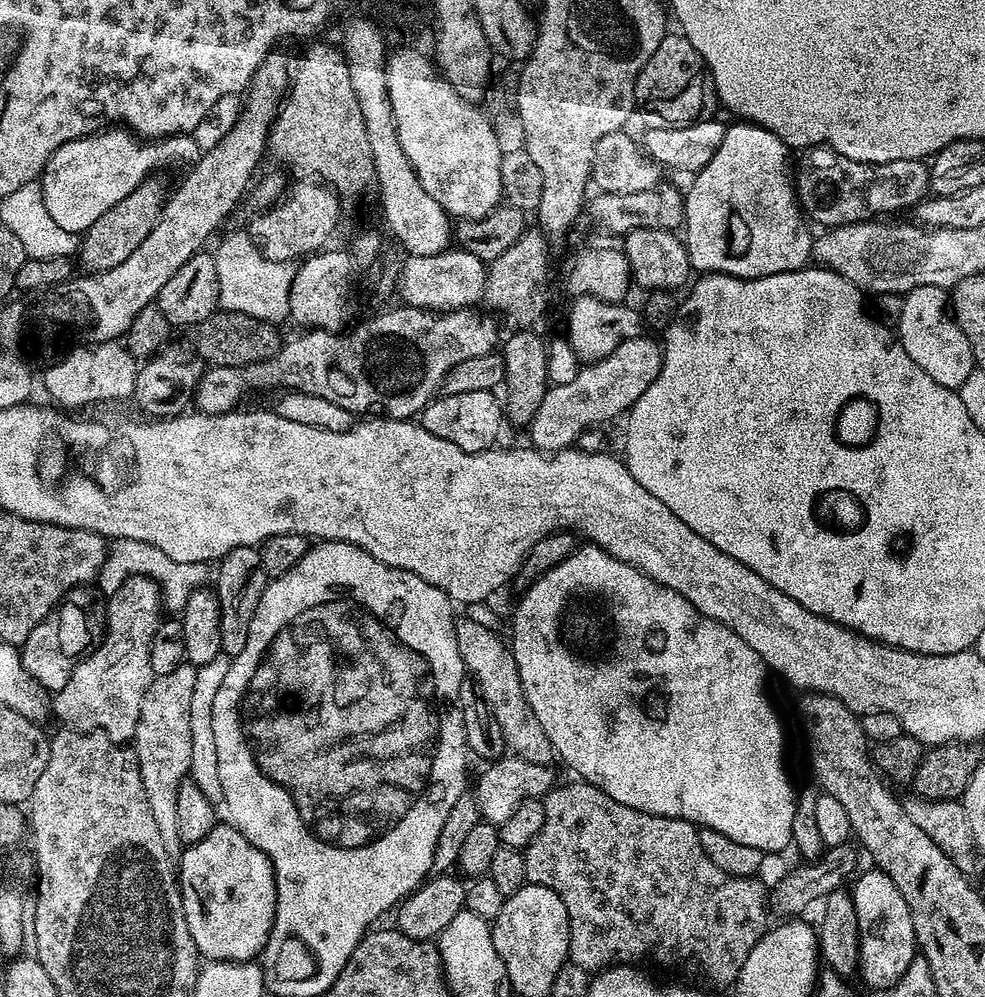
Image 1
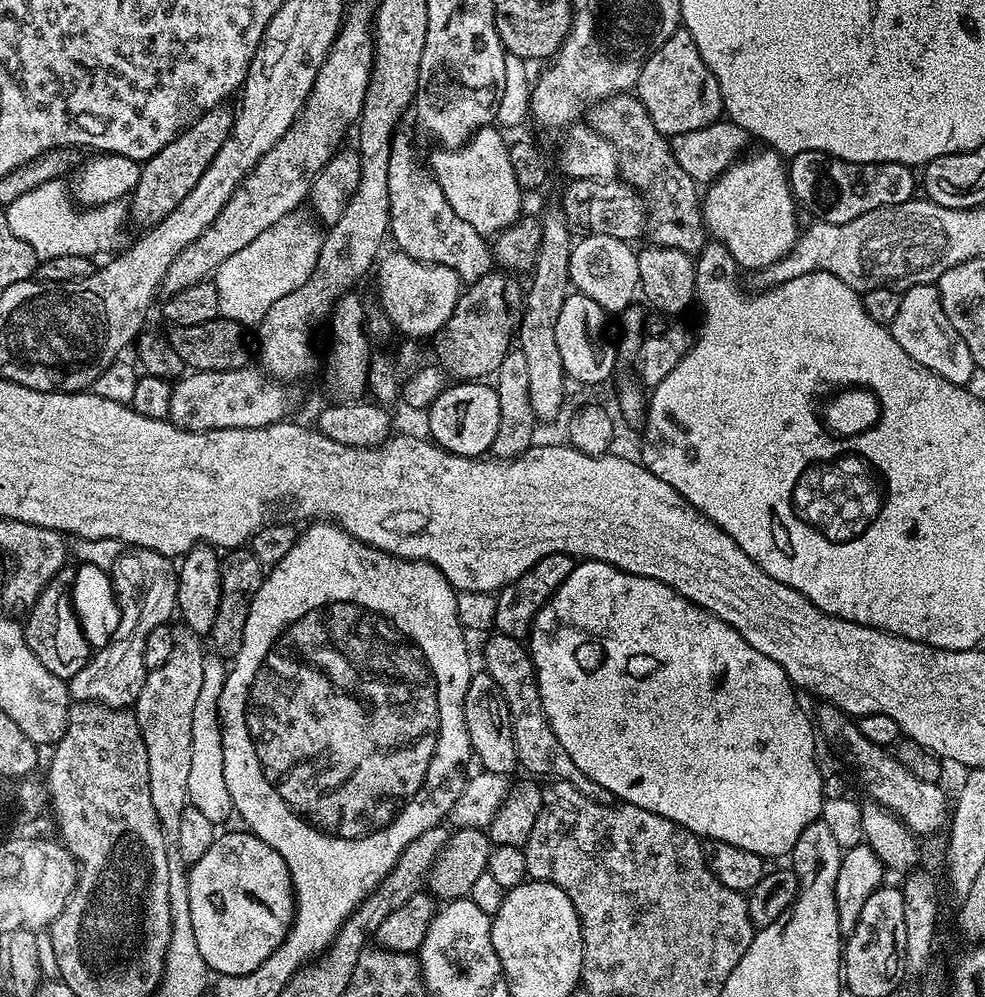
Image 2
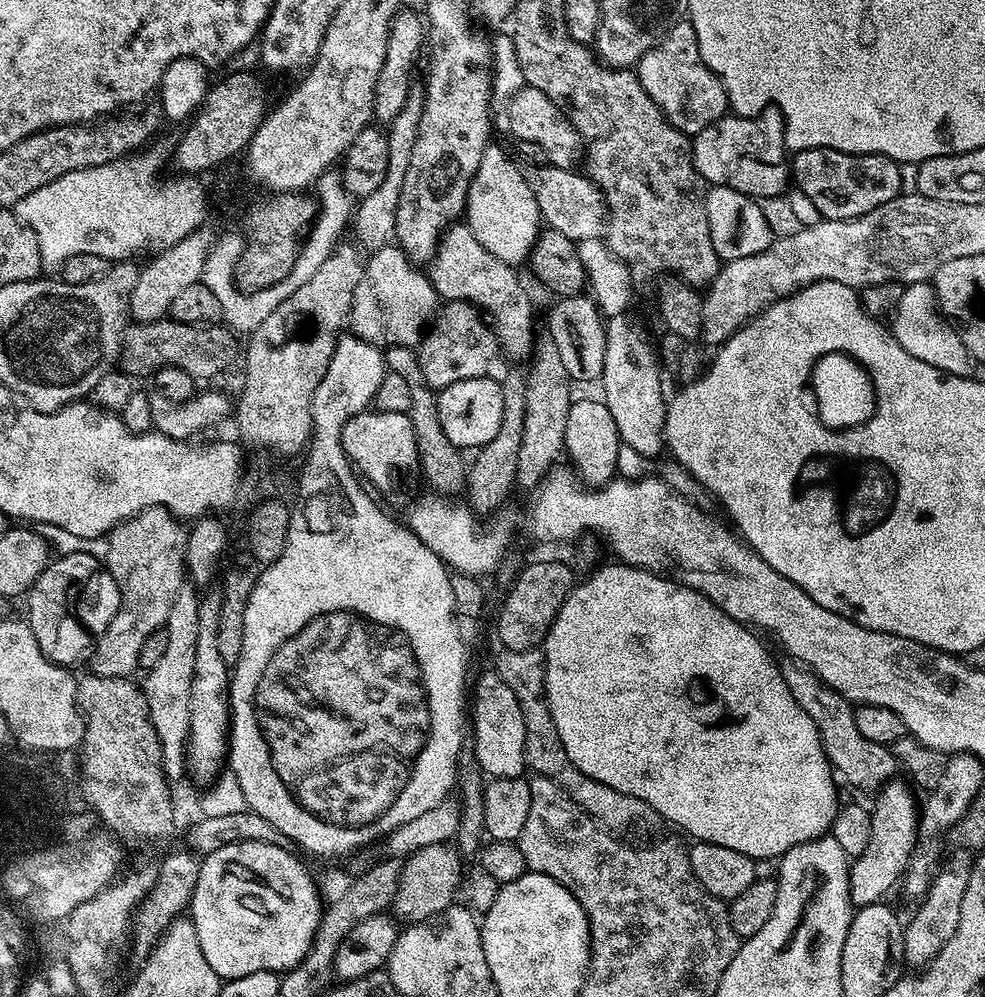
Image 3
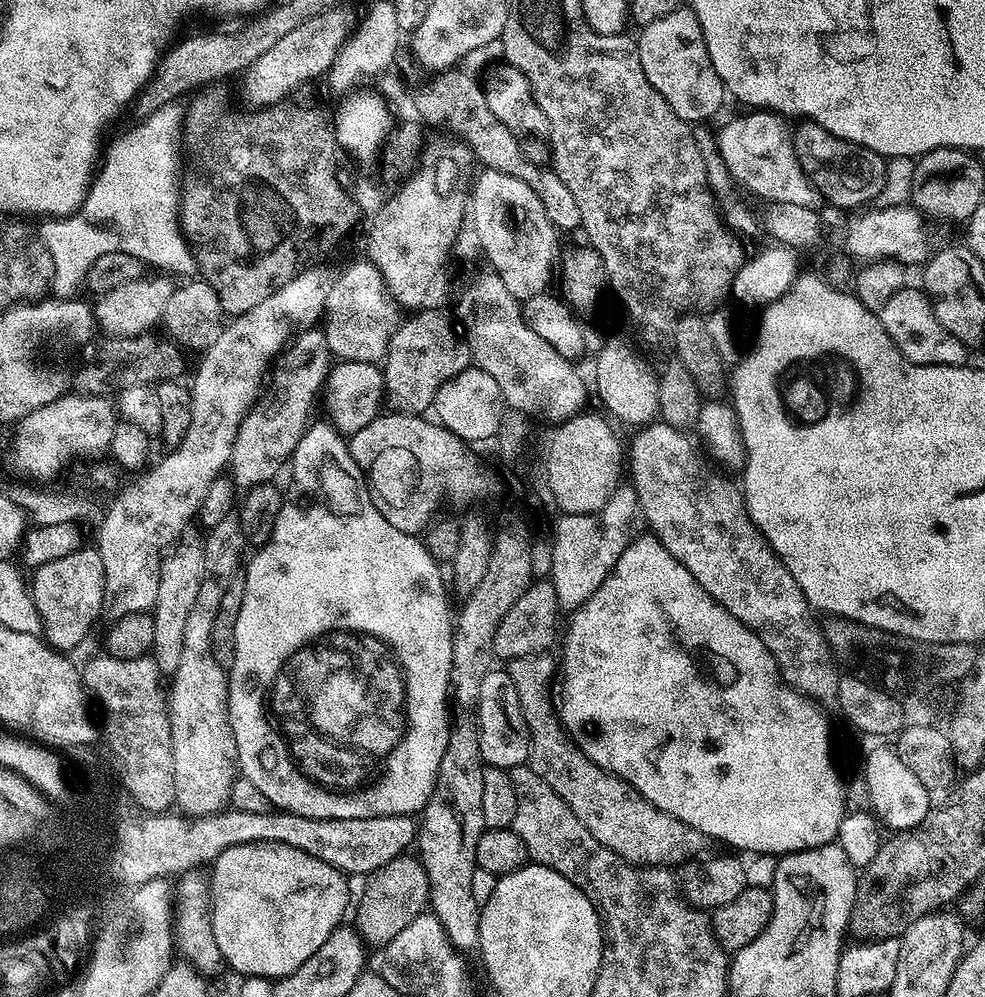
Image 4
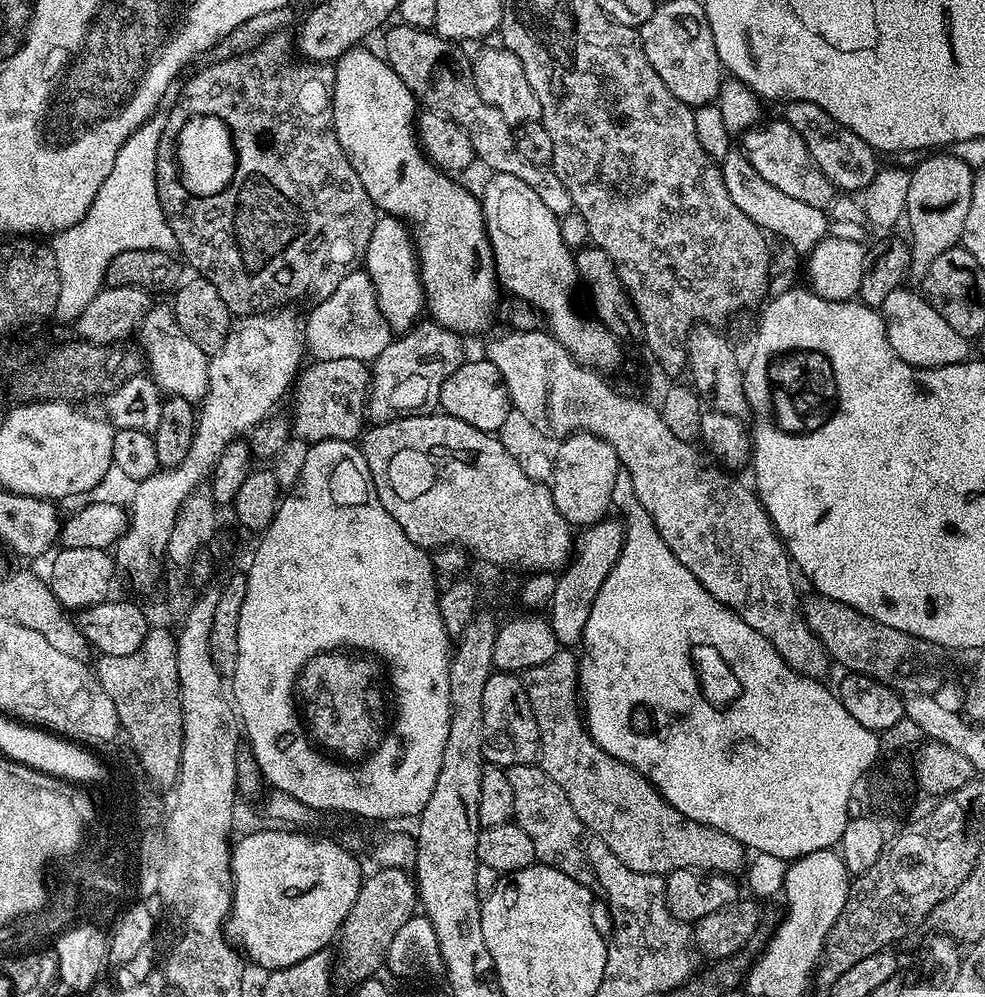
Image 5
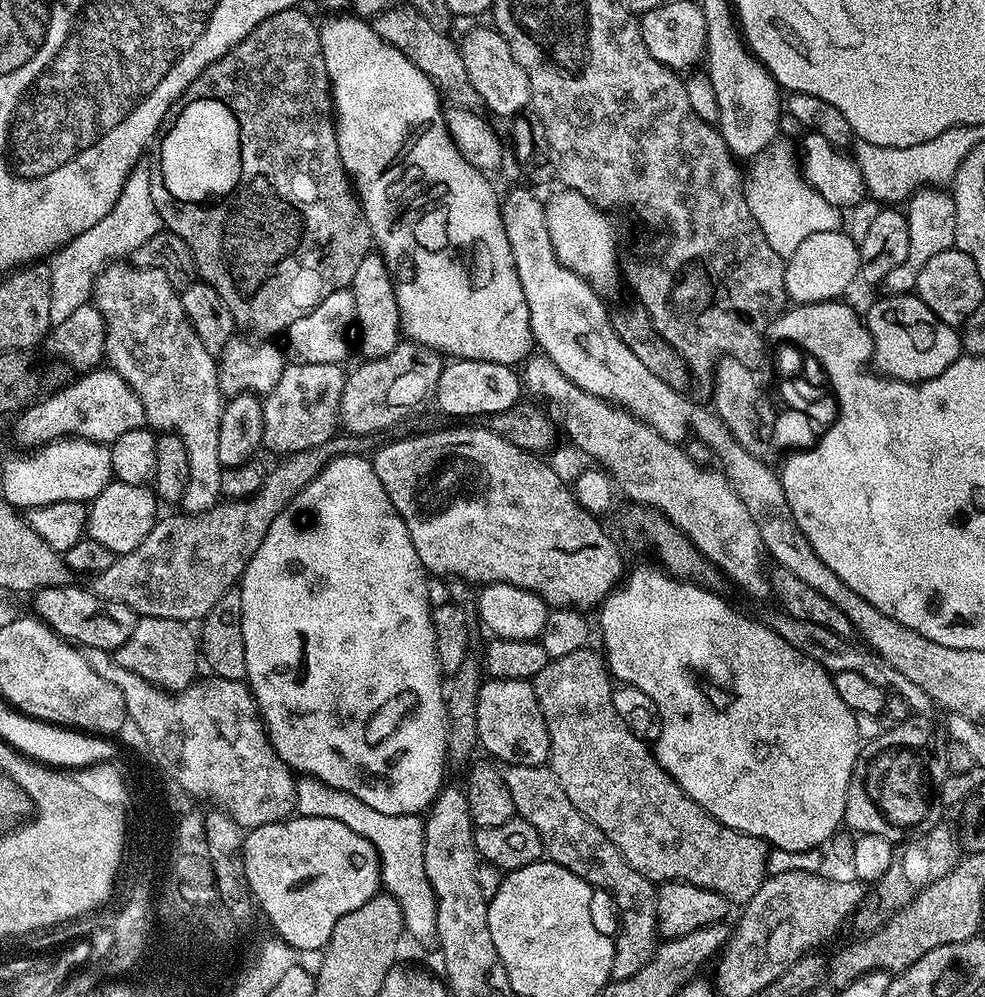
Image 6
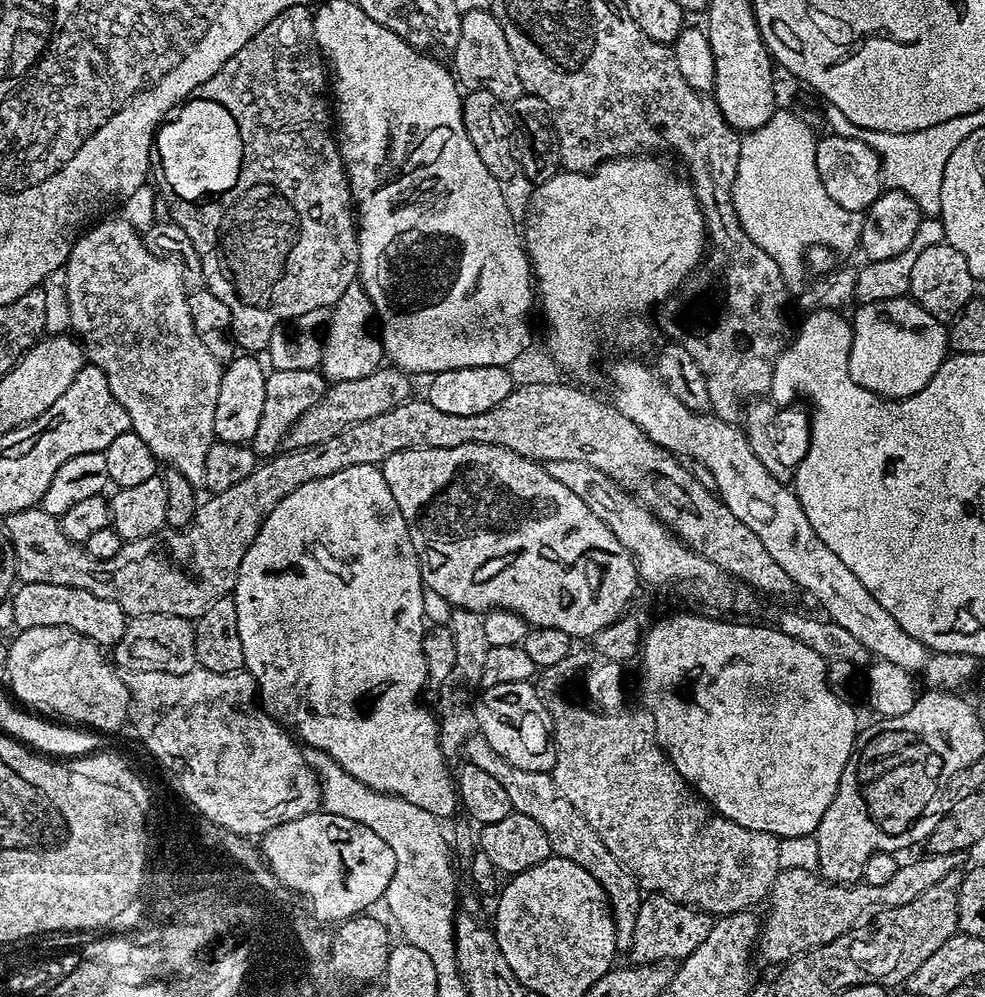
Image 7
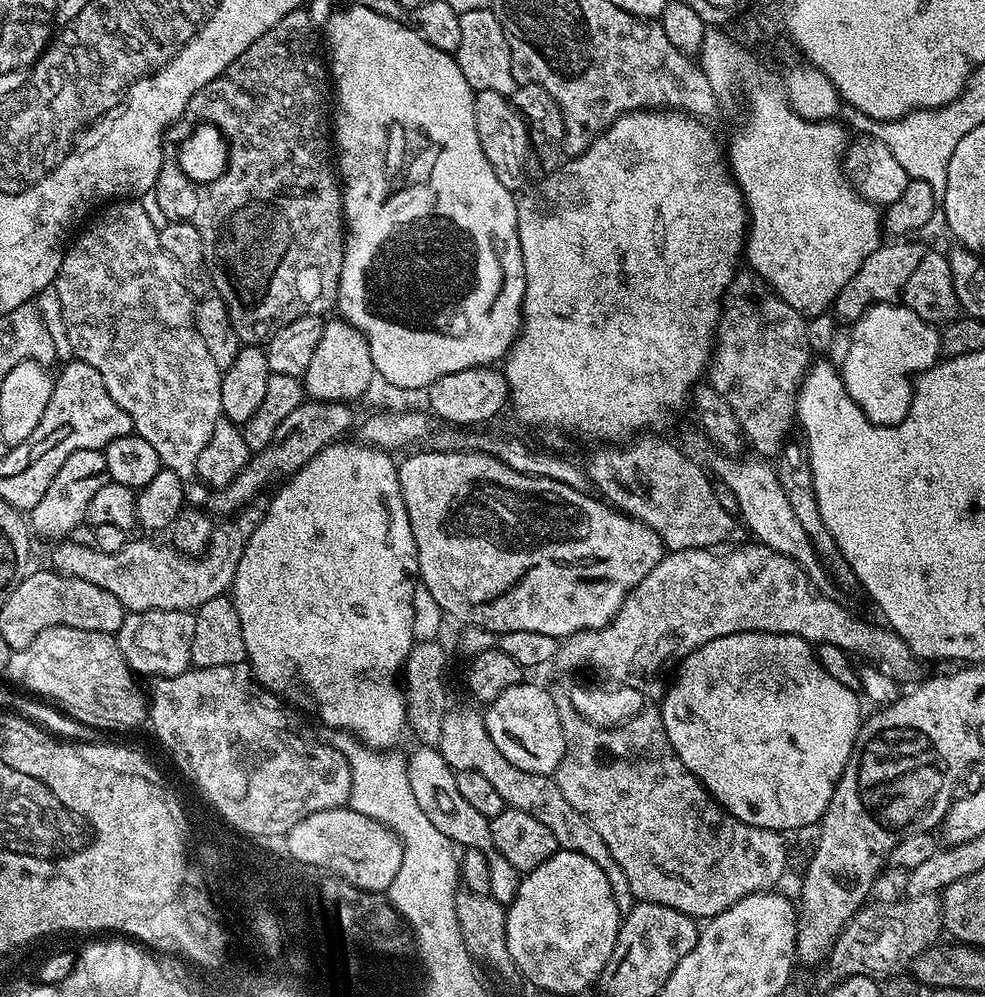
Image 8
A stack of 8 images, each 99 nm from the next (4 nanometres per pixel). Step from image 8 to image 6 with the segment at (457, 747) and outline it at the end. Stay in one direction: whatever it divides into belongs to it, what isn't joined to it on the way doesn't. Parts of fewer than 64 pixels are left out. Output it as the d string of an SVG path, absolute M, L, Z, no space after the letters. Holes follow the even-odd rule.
M504 764L500 768L506 787L510 790L510 798L514 798L516 816L530 822L534 830L538 830L538 838L542 838L544 856L553 864L562 866L578 878L592 885L593 889L609 892L616 903L616 912L620 915L620 933L615 933L616 953L612 963L612 980L625 980L656 953L658 933L656 930L656 890L657 885L647 880L638 870L634 870L622 858L618 846L598 830L585 816L566 798L566 790L558 786L558 778L554 778L551 767L539 764Z

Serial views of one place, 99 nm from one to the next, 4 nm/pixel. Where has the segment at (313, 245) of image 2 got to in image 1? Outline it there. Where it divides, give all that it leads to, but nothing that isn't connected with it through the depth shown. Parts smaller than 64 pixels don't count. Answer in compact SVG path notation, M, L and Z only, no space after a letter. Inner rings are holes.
M240 230L218 251L220 266L220 308L223 311L248 314L268 323L280 324L289 315L289 290L295 267L289 261L266 259L258 251L247 231Z

